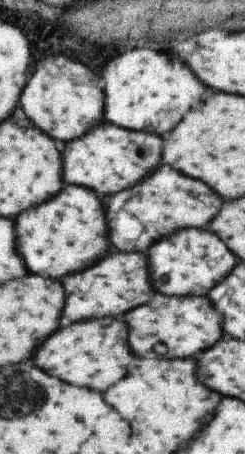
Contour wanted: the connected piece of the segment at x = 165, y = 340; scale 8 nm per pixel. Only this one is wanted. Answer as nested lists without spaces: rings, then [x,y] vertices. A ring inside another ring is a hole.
[[[156,292],[148,303],[138,305],[120,316],[128,328],[130,350],[138,358],[186,358],[210,348],[224,338],[221,314],[213,308],[209,298],[199,296],[171,297]]]

